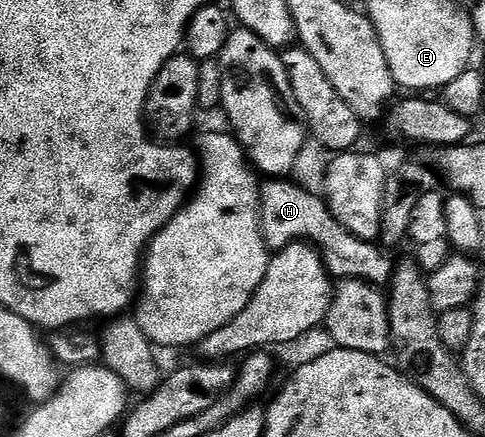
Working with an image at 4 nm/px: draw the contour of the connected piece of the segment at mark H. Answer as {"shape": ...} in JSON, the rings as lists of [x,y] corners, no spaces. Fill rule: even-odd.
{"shape":[[[267,180],[259,191],[259,209],[263,239],[267,242],[268,251],[278,252],[295,242],[305,242],[319,251],[332,279],[356,278],[380,288],[390,283],[395,273],[396,259],[391,259],[387,255],[390,253],[375,242],[366,242],[353,236],[353,232],[346,230],[332,216],[331,209],[320,195],[309,193],[293,180]]]}

